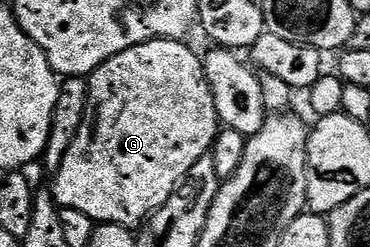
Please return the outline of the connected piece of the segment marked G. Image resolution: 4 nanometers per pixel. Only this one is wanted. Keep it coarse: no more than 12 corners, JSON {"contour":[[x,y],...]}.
{"contour":[[155,38],[87,75],[57,207],[139,227],[222,123]]}

